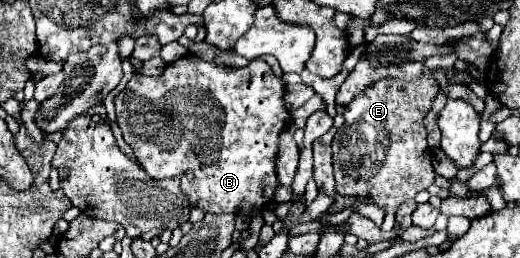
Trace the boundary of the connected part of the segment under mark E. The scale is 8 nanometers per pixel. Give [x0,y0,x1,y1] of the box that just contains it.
[331,77,435,231]

